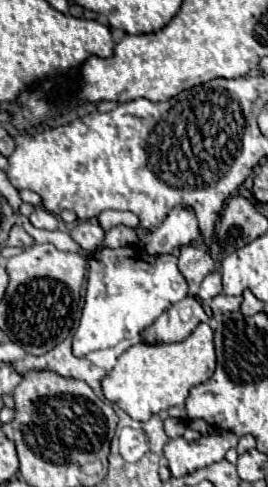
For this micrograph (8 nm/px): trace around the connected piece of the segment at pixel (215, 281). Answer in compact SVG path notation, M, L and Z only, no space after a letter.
M210 272L210 274L204 278L202 286L200 286L198 298L210 302L210 300L212 300L214 296L218 296L220 292L222 292L222 276L220 276L220 272Z

